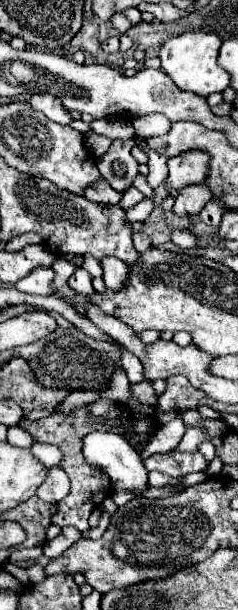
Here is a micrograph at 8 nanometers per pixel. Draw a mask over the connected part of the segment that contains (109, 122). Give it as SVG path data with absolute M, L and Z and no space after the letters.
M109 116L109 118L101 118L101 120L93 120L91 130L111 140L130 139L135 135L132 124L121 116Z

